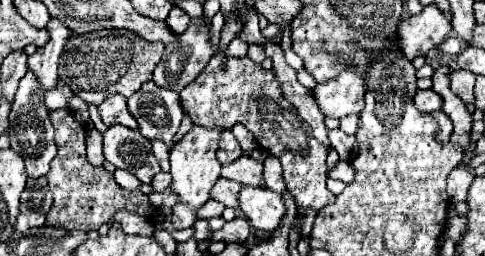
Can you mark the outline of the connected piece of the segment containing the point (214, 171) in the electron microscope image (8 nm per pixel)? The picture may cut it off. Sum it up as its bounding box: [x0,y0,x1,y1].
[170,126,222,230]

